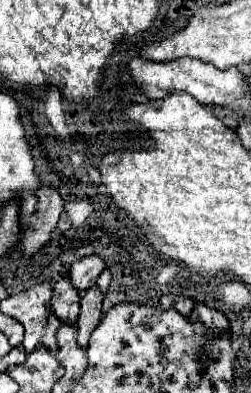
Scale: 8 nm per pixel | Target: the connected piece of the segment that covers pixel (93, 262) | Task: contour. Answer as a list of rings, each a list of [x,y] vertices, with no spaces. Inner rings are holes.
[[[88,255],[72,263],[70,279],[78,291],[86,291],[90,285],[96,283],[98,275],[104,271],[106,263],[100,255]]]

